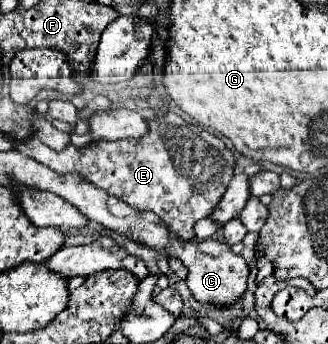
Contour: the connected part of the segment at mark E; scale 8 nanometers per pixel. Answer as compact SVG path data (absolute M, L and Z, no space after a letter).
M162 112L148 120L148 136L138 140L96 141L101 140L93 138L93 142L82 148L68 144L68 148L56 152L38 138L28 138L18 142L16 148L56 174L78 174L82 180L90 180L96 188L124 200L136 210L152 210L168 226L172 236L180 240L196 238L194 224L214 212L236 168L232 150L216 134L186 122L174 112Z

